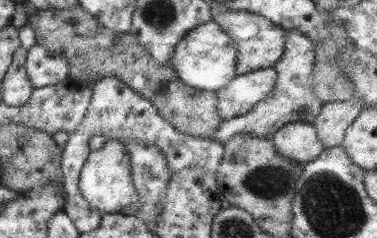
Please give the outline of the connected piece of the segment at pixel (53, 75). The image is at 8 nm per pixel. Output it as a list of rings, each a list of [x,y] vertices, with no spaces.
[[[40,44],[27,50],[25,68],[34,88],[59,85],[68,81],[67,60]]]

